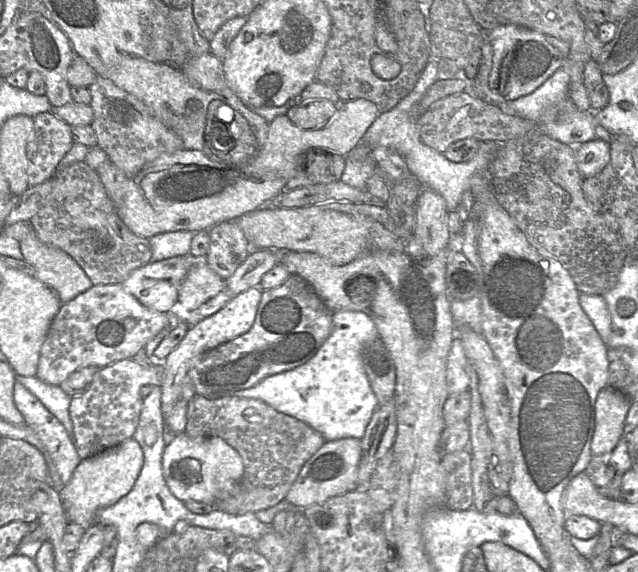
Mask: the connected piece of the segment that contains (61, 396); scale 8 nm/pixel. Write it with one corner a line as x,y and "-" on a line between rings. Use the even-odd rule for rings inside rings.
16,374
16,382
21,383
61,422
67,433
72,436
73,423
69,413
71,397
59,386
47,384
35,377

